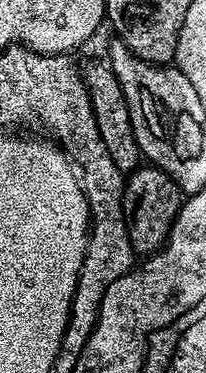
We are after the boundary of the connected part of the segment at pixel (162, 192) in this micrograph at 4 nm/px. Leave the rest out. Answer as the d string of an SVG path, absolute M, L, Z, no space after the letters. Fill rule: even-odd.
M140 166L126 177L123 186L123 213L127 219L129 242L136 254L146 258L166 244L184 199L184 193L180 192L175 179L160 168Z

